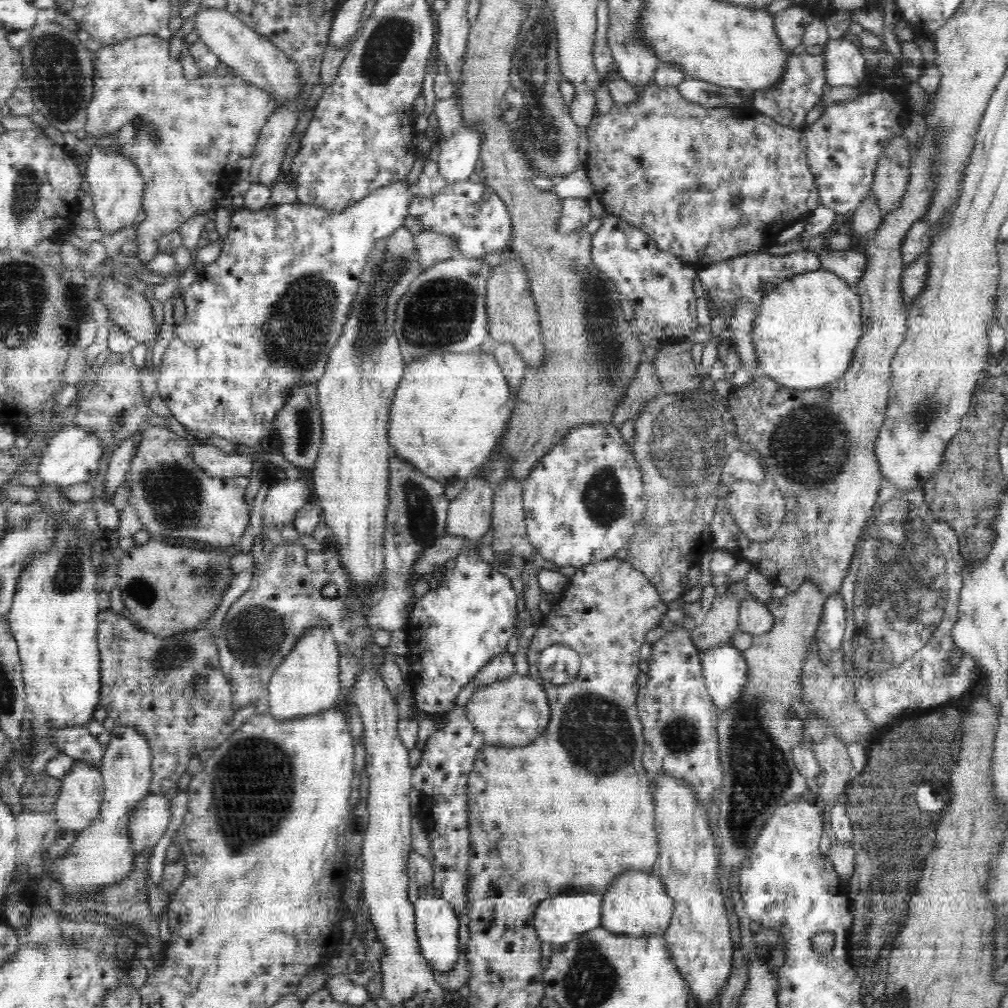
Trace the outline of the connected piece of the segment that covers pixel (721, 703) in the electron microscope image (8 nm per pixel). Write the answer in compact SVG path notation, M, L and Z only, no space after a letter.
M731 644L718 645L715 649L701 652L700 658L704 682L713 704L724 712L740 702L750 680L743 651Z

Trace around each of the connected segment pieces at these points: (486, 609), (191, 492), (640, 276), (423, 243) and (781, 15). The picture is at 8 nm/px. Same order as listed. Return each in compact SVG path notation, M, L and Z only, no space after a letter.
M469 545L461 550L455 559L456 566L454 566L454 570L449 571L448 574L441 579L439 586L435 589L430 589L430 591L420 597L415 602L415 605L409 614L409 625L406 629L409 644L409 653L406 655L406 659L408 660L410 666L410 673L408 677L409 689L415 696L417 711L423 711L424 714L444 714L447 713L448 710L452 710L452 706L454 706L454 698L456 698L456 694L462 690L462 686L464 686L466 682L474 680L474 678L483 670L484 666L486 666L488 662L502 655L502 652L506 650L506 644L508 644L508 640L510 640L510 638L516 638L516 634L514 634L514 632L516 632L517 629L516 621L519 616L519 612L516 609L516 600L519 595L517 595L513 590L511 580L507 576L497 572L495 566L487 564L472 545Z
M150 426L137 444L134 456L129 460L130 468L125 474L125 485L129 490L129 504L138 513L143 528L150 536L176 536L176 538L192 538L214 544L214 548L230 549L230 544L239 542L242 532L248 526L250 506L244 504L244 492L249 478L212 478L191 457L190 442L176 435L171 428Z
M610 214L601 220L601 226L592 234L591 255L601 274L614 283L620 299L623 300L624 315L627 316L628 322L633 323L633 330L638 335L647 341L689 338L689 333L694 330L694 320L697 320L697 298L693 291L696 265L684 263L672 254L658 249L656 243L644 231Z
M424 230L416 237L416 249L422 265L422 272L437 262L450 259L455 250L455 240L445 234Z
M794 4L775 15L775 26L784 42L784 47L790 49L790 53L800 46L807 26L814 20L812 10L807 6Z

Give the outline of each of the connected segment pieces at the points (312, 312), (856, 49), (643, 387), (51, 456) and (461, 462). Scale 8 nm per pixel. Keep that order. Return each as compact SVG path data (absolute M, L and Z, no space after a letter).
M392 182L385 186L378 187L372 194L362 198L352 206L343 211L336 212L326 210L314 205L302 204L300 202L268 205L264 209L251 211L246 208L236 209L231 214L229 232L223 240L219 257L211 264L207 264L197 280L190 284L184 291L182 302L185 305L184 321L180 326L175 326L174 336L180 340L180 344L168 344L162 358L162 365L159 366L157 374L158 396L166 402L170 409L171 416L178 423L186 427L186 431L194 436L200 445L210 444L211 436L223 437L224 440L235 444L246 444L246 446L260 445L262 440L277 439L275 435L276 414L286 404L286 392L292 388L306 388L308 384L318 385L321 375L324 374L328 365L329 352L342 334L346 318L352 307L354 296L360 286L360 274L364 270L365 260L368 254L372 254L372 246L380 242L380 238L386 238L402 226L407 216L410 202L414 198L406 190L402 182Z
M830 39L823 48L826 85L857 87L867 68L865 56L858 43L852 40Z
M641 363L636 376L627 388L626 397L615 410L611 424L621 429L626 421L633 418L646 402L662 392L662 385L656 376L654 364Z
M77 425L66 426L50 439L35 472L40 477L41 485L58 483L60 486L72 486L80 482L94 483L98 478L98 464L100 464L103 452L96 433L86 431Z
M482 350L470 352L470 354L430 354L426 358L422 358L420 362L412 362L406 366L406 372L404 372L404 378L400 380L400 386L395 390L395 397L392 399L392 412L390 412L390 425L388 426L388 442L393 450L393 454L400 455L406 459L407 462L414 463L420 471L428 475L430 478L441 482L443 485L450 486L456 481L466 479L470 474L476 470L482 468L495 450L495 446L498 444L503 435L509 428L511 418L514 416L512 404L514 403L514 393L512 393L512 387L506 379L506 375L503 373L503 368L495 360L495 356L488 352L482 352Z

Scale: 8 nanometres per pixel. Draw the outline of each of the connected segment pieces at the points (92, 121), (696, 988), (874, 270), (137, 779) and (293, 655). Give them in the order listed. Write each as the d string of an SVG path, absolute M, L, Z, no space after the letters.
M142 34L138 37L128 38L115 45L106 45L103 48L93 52L93 67L95 68L93 83L93 96L88 103L87 121L84 124L86 136L92 145L100 145L100 148L110 149L124 156L125 160L132 161L140 171L142 178L145 180L143 210L146 212L145 219L139 224L135 237L138 243L138 258L152 259L158 250L157 239L171 231L178 230L182 222L186 222L194 214L202 212L214 212L219 207L218 202L227 199L230 186L238 180L238 170L236 164L241 158L248 158L254 154L256 143L258 142L259 132L264 128L268 117L275 112L278 107L276 100L265 93L264 90L250 85L241 76L236 75L232 68L224 63L214 68L206 75L201 75L194 80L188 80L183 76L181 62L177 58L172 58L169 51L169 39L160 38L156 34Z
M663 777L652 781L655 794L655 826L659 843L659 856L655 871L660 875L664 892L673 901L673 915L670 928L664 931L665 948L668 949L674 965L689 986L690 993L698 1002L708 1002L720 992L720 986L725 984L731 973L733 961L732 938L730 937L730 920L725 908L725 897L720 891L718 881L719 855L716 853L716 837L710 829L708 814L698 807L696 797L681 781Z
M926 134L924 142L920 144L918 156L911 158L910 182L905 187L899 205L895 209L890 209L883 216L880 230L876 232L876 238L870 240L864 248L864 252L866 252L865 270L859 280L860 292L858 292L863 334L857 342L848 371L838 379L818 387L818 390L806 390L806 392L790 390L790 400L794 404L794 410L790 410L788 414L786 414L786 390L788 387L778 384L759 371L751 381L734 387L725 400L731 410L740 445L742 442L746 442L754 450L760 452L760 460L762 460L766 472L772 474L774 472L772 468L778 470L780 476L774 476L774 482L785 500L785 516L784 522L780 523L773 538L764 542L750 541L739 528L714 528L712 526L712 530L709 530L714 538L712 546L715 549L726 549L738 561L747 561L752 568L765 574L774 586L780 584L788 588L788 595L793 594L805 580L818 583L826 599L840 589L852 563L857 540L872 514L873 504L878 498L880 486L884 480L879 469L878 458L875 455L875 443L887 413L892 360L898 351L898 346L904 342L908 328L908 312L904 303L902 284L903 272L906 267L903 263L902 244L908 230L916 220L922 220L926 216L930 210L931 202L934 200L938 180L934 176L934 160L932 160L932 174L930 174L930 158L932 156L934 156L932 136Z
M116 725L110 732L110 741L105 746L102 766L99 770L103 777L104 798L100 816L95 818L89 828L82 830L68 850L56 858L50 868L52 878L58 880L66 892L90 892L106 890L116 880L132 868L136 854L131 838L130 818L139 803L151 793L152 752L148 740L136 729Z
M330 628L308 634L308 638L288 653L271 676L265 695L272 717L278 721L290 721L334 710L336 700L342 693L339 683L340 656Z

